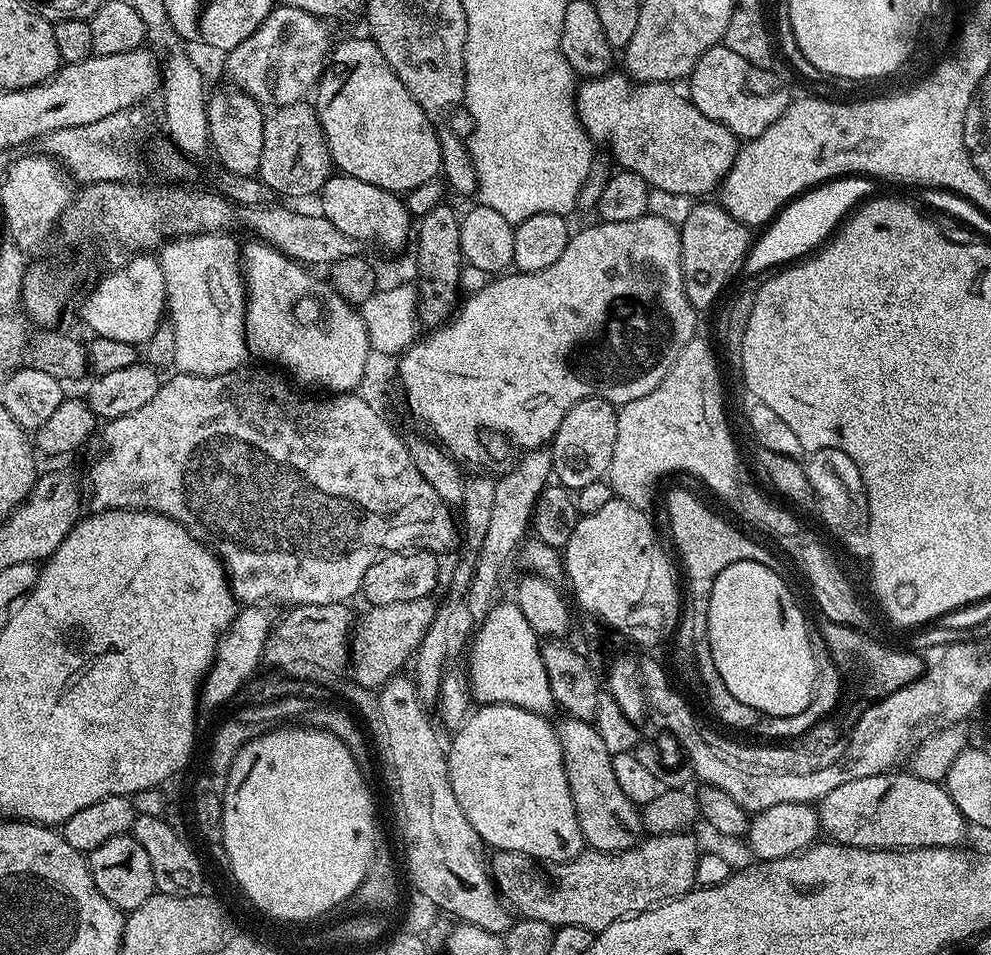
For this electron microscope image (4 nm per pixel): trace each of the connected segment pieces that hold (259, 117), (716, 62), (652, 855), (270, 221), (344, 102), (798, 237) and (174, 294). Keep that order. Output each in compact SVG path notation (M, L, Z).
M227 86L207 97L208 143L211 155L216 155L217 165L227 172L256 176L262 162L262 134L266 119L265 109L241 88Z
M717 46L698 58L686 92L692 105L706 114L706 118L726 126L737 138L750 141L762 134L766 126L774 126L790 103L787 86L772 71L771 67L759 68L746 62L734 50Z
M675 832L669 836L649 835L626 852L585 850L565 864L555 865L552 873L543 863L521 852L497 851L491 857L490 871L497 889L517 917L546 922L553 929L582 926L595 934L615 920L692 891L701 855L692 834Z
M289 206L272 207L245 207L242 212L244 224L252 231L251 235L255 239L263 240L271 248L277 248L279 252L286 254L291 260L297 260L298 263L305 266L313 266L312 264L331 266L342 258L357 255L357 240L342 234L342 230L338 230L338 226L334 226L334 222L330 222L326 217L296 214Z
M370 38L344 40L335 45L325 67L324 75L315 89L314 107L320 128L326 138L326 146L332 155L332 163L343 175L362 178L370 186L378 186L387 192L407 194L414 186L430 182L441 175L440 138L437 125L424 113L422 106L410 98L410 90L398 82L398 74L382 58L382 50Z
M837 177L801 193L776 214L765 227L766 232L757 243L753 243L745 256L743 273L768 272L809 255L839 227L852 209L875 195L874 186L876 184L871 177Z
M198 232L195 236L178 236L169 239L167 243L159 249L158 259L160 269L162 270L162 278L166 282L166 294L168 302L166 305L167 313L170 315L170 323L174 326L175 353L174 368L177 373L187 374L189 376L217 376L218 374L226 374L234 372L238 368L245 367L246 361L249 359L250 353L248 343L244 340L244 278L242 275L241 260L242 252L234 241L224 232Z

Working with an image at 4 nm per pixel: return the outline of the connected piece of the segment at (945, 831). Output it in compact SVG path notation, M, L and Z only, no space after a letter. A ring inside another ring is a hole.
M906 770L880 772L877 776L854 778L854 782L845 782L818 801L818 815L823 835L851 848L954 848L963 841L960 839L966 829L964 815L958 806L954 806L943 783L918 778Z

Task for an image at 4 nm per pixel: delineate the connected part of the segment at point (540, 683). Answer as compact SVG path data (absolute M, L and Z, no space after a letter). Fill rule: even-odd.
M514 602L497 603L488 609L471 637L466 675L470 691L481 705L509 704L522 710L548 714L554 708L541 654L541 637L526 622Z

